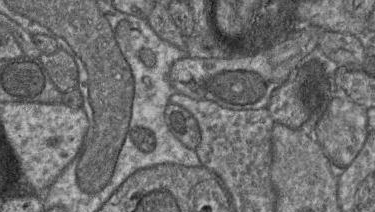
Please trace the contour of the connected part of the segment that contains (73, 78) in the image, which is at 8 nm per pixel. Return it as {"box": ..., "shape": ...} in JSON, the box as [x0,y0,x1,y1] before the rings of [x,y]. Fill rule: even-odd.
{"box":[39,49,78,93],"shape":[[[62,49],[53,54],[41,54],[39,61],[56,88],[64,93],[77,87],[78,68],[71,55]]]}

